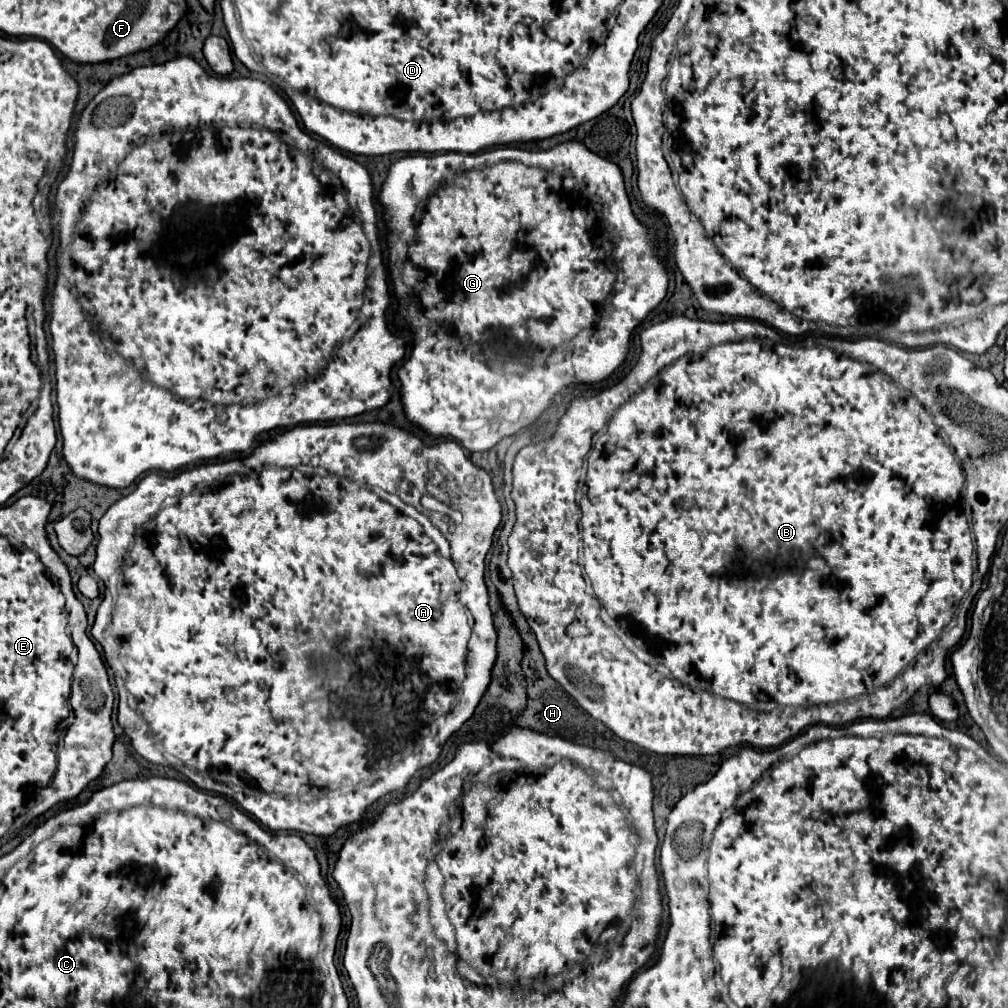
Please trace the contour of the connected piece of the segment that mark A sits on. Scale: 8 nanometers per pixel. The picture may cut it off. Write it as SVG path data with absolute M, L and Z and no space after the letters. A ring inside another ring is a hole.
M341 422L341 424L297 426L297 428L289 430L289 432L281 434L281 436L275 436L273 440L261 444L261 446L259 446L251 456L247 456L245 460L229 460L229 462L203 464L203 466L197 466L197 468L193 468L193 470L181 472L181 474L177 474L177 476L147 474L147 476L137 484L137 488L135 488L129 496L123 496L121 500L117 500L117 502L105 512L105 516L99 520L99 536L101 536L101 538L99 538L99 544L97 544L97 558L95 558L95 564L93 564L95 574L97 574L101 580L109 580L109 578L119 570L119 566L123 564L123 554L125 554L125 550L131 546L131 550L129 550L129 560L127 560L127 564L123 566L123 572L121 572L121 578L119 578L119 598L117 598L117 602L115 601L115 603L110 602L107 598L103 599L98 607L96 619L91 629L93 638L103 646L104 657L108 665L111 666L113 670L117 670L117 668L123 668L123 670L125 670L125 676L119 674L119 676L123 678L125 688L121 688L121 678L115 676L115 680L117 680L117 692L119 692L119 712L117 712L117 722L119 722L119 726L121 726L123 732L131 738L133 748L135 748L145 760L149 760L149 762L153 762L153 764L173 766L175 770L179 770L181 774L185 774L197 788L209 790L209 792L219 792L219 794L223 794L223 796L235 800L245 812L253 814L253 816L255 816L263 826L267 826L269 830L289 830L289 832L303 832L303 834L315 834L315 836L331 836L331 834L335 834L335 832L337 832L339 828L343 828L343 826L349 826L349 824L353 824L353 822L359 822L359 820L363 818L363 814L367 812L367 808L373 806L381 796L391 794L391 792L395 792L395 790L403 790L403 788L407 786L409 778L411 778L417 770L421 770L421 768L433 764L433 762L439 758L439 752L441 752L445 740L451 736L451 732L457 732L457 730L463 726L463 722L467 722L467 720L471 718L475 706L479 704L481 696L485 694L485 690L487 690L487 686L489 686L489 682L491 682L491 668L493 668L495 658L497 658L497 632L495 632L495 626L493 626L493 612L491 612L491 608L489 608L489 592L487 592L487 584L485 584L485 556L487 556L487 552L489 552L489 548L491 548L491 544L493 544L493 534L495 534L495 530L497 530L499 524L501 524L501 516L503 516L503 514L501 514L501 504L499 504L499 498L495 496L495 488L493 488L493 480L491 480L489 472L485 472L483 468L479 468L477 464L473 464L473 462L469 460L469 456L465 454L465 450L461 448L461 444L457 444L455 440L443 440L443 442L437 442L437 444L425 444L421 438L417 438L417 436L411 434L409 430L397 428L397 426L393 426L393 424L383 424L383 422L367 422L367 424L363 424L363 422L359 422L359 424ZM427 480L435 480L435 484L439 484L439 486L451 490L451 506L463 514L461 531L451 532L452 528L450 527L450 522L441 522L441 526L439 526L441 530L439 530L433 522L429 522L429 518L427 518L425 514L421 514L421 512L417 510L417 508L421 508L421 494L427 492L427 488L425 487L425 485L427 486ZM167 496L179 496L179 498L177 498L177 502L175 502L173 506L163 506L161 500L165 500ZM421 526L425 528L425 532L427 532L433 540L423 532ZM391 662L403 662L403 688L401 688L401 684L399 684L397 680L389 680L389 682L387 682L387 678L383 678L383 668L391 666ZM329 678L331 678L331 716L329 716ZM427 678L429 678L429 682L433 684L433 688L437 688L437 692L443 692L443 694L427 694ZM457 686L461 686L461 694L459 694L459 696L457 696L457 692L455 692ZM387 688L389 688L389 738L387 738ZM125 690L127 690L127 694L131 694L131 696L135 698L137 710L141 710L141 715L137 711L133 711L133 708L129 706L129 702L125 704ZM373 708L385 708L385 718L375 716L375 710L373 710ZM363 732L375 732L375 734L373 734L373 740L371 740L367 734L363 734Z

